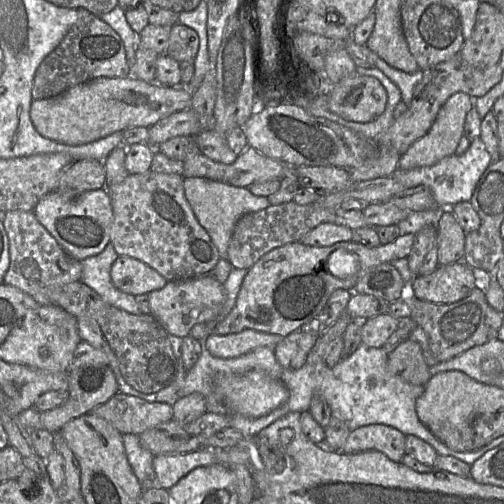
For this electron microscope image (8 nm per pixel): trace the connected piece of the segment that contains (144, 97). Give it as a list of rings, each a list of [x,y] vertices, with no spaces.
[[[133,76],[99,77],[71,87],[55,97],[33,100],[30,118],[41,136],[70,146],[84,145],[128,128],[150,127],[175,112],[189,109],[193,91],[194,89],[188,89],[183,85],[168,87],[156,82],[147,83]]]

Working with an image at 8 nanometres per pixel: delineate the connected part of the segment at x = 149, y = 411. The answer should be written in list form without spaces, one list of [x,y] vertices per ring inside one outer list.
[[[118,392],[107,402],[94,408],[91,413],[109,422],[121,434],[139,435],[154,426],[172,420],[173,405],[148,402]]]

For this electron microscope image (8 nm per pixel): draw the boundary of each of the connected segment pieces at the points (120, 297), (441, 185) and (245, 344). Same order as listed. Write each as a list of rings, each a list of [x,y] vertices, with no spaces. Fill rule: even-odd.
[[[109,242],[98,254],[81,261],[80,281],[94,290],[106,303],[130,314],[143,314],[135,301],[135,296],[117,289],[111,280],[110,270],[118,257],[114,246]]]
[[[478,137],[470,142],[469,148],[462,155],[447,156],[431,166],[411,170],[398,168],[391,176],[405,188],[420,185],[427,187],[431,191],[438,208],[450,209],[459,202],[467,202],[471,199],[476,184],[492,162],[491,155],[486,150],[483,141]]]
[[[245,329],[228,335],[211,333],[205,346],[213,356],[227,359],[241,356],[259,347],[275,347],[282,338],[285,337]]]

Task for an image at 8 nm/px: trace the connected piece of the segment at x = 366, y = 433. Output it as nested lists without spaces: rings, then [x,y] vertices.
[[[371,424],[350,431],[341,452],[353,454],[363,451],[379,451],[394,462],[402,462],[405,451],[405,435],[394,427]]]

